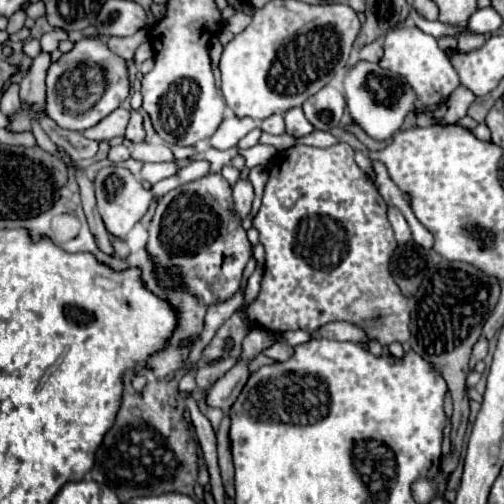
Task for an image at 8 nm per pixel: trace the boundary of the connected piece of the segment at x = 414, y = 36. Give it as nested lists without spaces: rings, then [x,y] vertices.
[[[404,25],[400,29],[394,29],[384,37],[384,57],[380,65],[384,65],[384,69],[392,69],[394,73],[400,73],[416,89],[420,97],[420,105],[442,103],[460,85],[458,73],[452,67],[448,53],[438,47],[432,35],[422,33],[414,25]]]

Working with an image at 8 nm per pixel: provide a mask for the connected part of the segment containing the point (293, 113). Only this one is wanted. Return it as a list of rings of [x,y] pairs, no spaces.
[[[294,107],[290,111],[284,113],[284,123],[286,123],[286,133],[294,135],[294,137],[304,137],[308,133],[312,133],[312,125],[308,125],[308,119],[304,117],[300,107]]]

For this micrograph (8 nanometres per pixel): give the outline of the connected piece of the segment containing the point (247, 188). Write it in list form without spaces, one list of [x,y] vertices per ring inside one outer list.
[[[240,179],[234,189],[232,189],[232,199],[234,199],[234,211],[246,219],[250,209],[252,209],[252,201],[254,201],[254,187],[248,179]]]

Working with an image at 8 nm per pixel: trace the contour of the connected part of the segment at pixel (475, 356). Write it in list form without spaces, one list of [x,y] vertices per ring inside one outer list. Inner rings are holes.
[[[482,335],[482,337],[476,341],[474,349],[472,349],[472,357],[470,357],[470,369],[474,369],[474,365],[486,357],[486,353],[488,353],[488,341],[486,341],[486,337]]]

